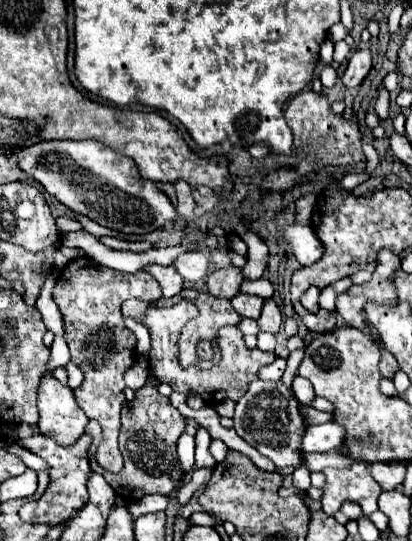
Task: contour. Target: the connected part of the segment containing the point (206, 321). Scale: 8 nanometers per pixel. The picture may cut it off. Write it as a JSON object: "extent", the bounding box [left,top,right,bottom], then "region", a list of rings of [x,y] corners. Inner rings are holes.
{"extent":[171,290,241,369],"region":[[[181,290],[177,296],[171,298],[171,302],[177,302],[181,298],[189,298],[197,304],[199,316],[189,320],[179,336],[179,362],[183,368],[188,368],[188,362],[197,359],[197,340],[205,338],[212,343],[214,354],[209,361],[198,361],[197,365],[203,369],[208,369],[221,360],[220,349],[218,348],[215,338],[217,330],[223,326],[237,326],[241,320],[241,314],[235,312],[229,300],[215,298],[209,292],[197,292],[197,290]]]}

